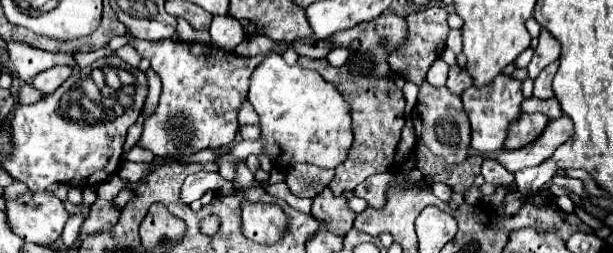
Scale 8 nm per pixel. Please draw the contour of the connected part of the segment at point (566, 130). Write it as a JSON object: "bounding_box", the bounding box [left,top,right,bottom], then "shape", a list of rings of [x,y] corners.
{"bounding_box":[496,117,572,173],"shape":[[[560,117],[548,123],[544,133],[532,141],[530,145],[516,149],[516,151],[502,151],[496,159],[512,173],[526,169],[526,167],[536,167],[542,161],[550,159],[552,153],[572,137],[572,119],[570,117]]]}

